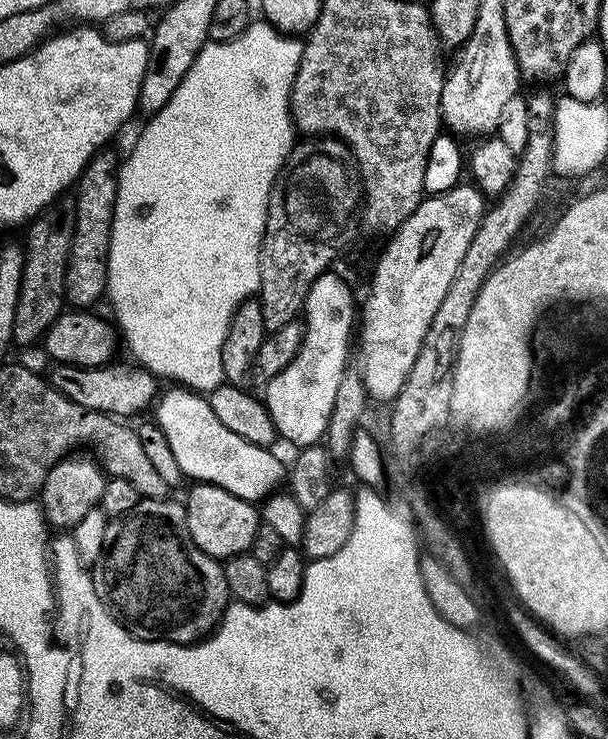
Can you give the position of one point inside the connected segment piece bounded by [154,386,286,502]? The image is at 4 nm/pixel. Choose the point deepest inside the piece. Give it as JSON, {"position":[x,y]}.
{"position":[205,450]}

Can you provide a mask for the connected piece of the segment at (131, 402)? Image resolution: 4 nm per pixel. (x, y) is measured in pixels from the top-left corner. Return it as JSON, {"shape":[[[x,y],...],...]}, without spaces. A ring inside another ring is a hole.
{"shape":[[[57,363],[47,373],[46,379],[54,390],[58,390],[70,402],[78,402],[86,410],[115,414],[120,418],[136,416],[153,407],[158,400],[157,377],[146,368],[128,364],[109,363],[102,368],[77,368],[75,364]]]}

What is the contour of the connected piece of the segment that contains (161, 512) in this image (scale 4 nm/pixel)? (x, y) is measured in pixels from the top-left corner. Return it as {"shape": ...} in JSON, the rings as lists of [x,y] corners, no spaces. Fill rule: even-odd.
{"shape":[[[141,499],[140,503],[134,506],[134,510],[117,523],[120,524],[117,528],[116,525],[109,526],[106,530],[106,538],[102,542],[102,554],[98,557],[95,564],[91,565],[90,582],[94,586],[98,599],[103,602],[104,607],[112,613],[113,617],[119,621],[123,631],[127,632],[129,637],[138,640],[162,639],[168,641],[169,645],[172,646],[192,646],[215,633],[216,627],[224,619],[224,611],[230,606],[230,593],[223,563],[217,560],[215,556],[203,552],[194,542],[194,538],[190,538],[190,530],[186,522],[186,510],[183,503],[179,499],[177,501],[172,499]]]}

